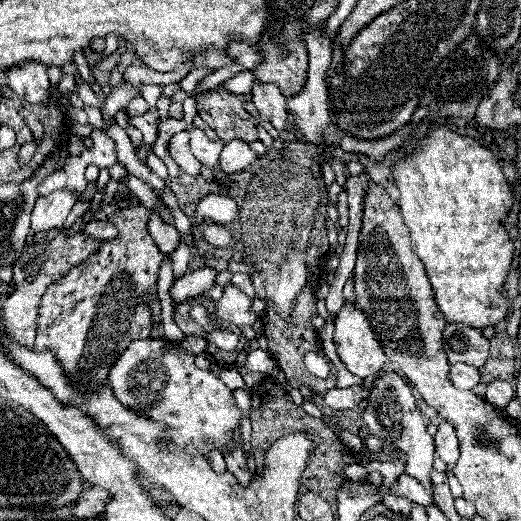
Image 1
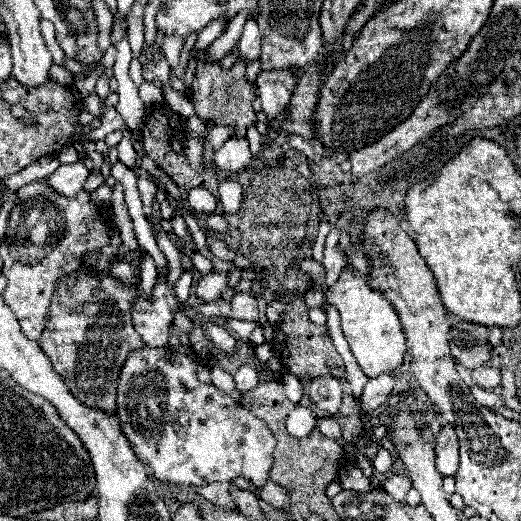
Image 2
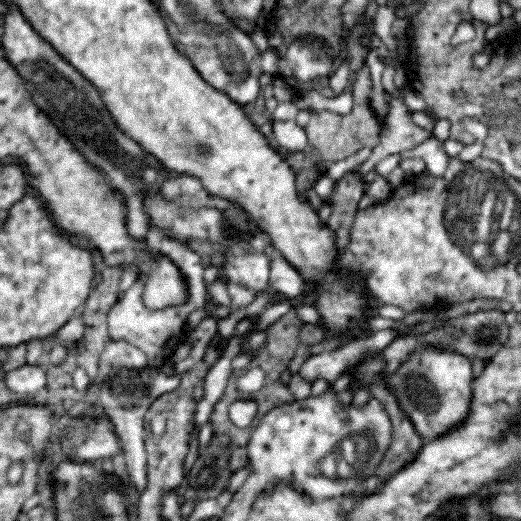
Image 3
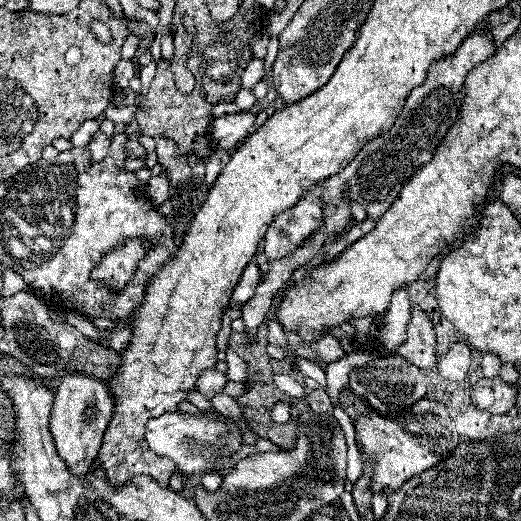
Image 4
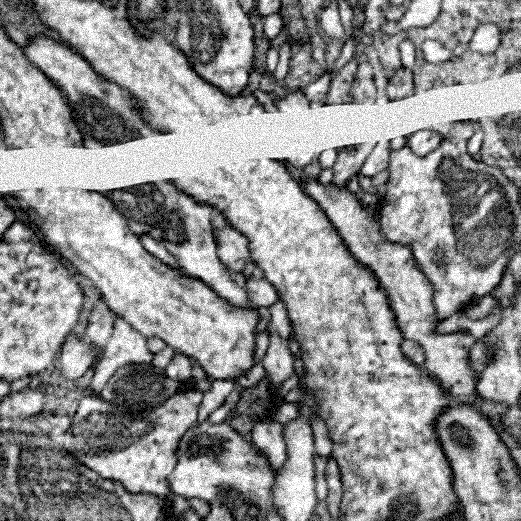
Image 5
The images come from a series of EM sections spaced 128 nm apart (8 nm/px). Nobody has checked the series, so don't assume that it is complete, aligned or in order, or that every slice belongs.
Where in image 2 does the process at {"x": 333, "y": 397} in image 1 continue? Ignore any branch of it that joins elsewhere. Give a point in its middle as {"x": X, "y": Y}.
{"x": 378, "y": 390}

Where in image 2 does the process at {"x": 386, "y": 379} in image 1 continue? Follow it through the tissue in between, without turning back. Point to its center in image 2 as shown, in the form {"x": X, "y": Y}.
{"x": 418, "y": 453}

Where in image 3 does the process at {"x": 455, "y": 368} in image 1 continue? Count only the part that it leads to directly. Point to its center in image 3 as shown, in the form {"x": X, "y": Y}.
{"x": 29, "y": 379}

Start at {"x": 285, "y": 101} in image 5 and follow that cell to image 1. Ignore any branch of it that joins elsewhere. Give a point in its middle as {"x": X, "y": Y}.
{"x": 237, "y": 156}

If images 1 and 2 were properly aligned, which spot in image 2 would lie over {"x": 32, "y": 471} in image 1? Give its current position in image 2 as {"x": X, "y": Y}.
{"x": 41, "y": 463}

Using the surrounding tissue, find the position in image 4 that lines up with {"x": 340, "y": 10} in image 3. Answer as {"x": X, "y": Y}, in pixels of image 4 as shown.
{"x": 185, "y": 12}

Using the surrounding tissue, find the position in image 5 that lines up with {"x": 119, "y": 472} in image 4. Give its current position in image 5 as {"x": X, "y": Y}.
{"x": 414, "y": 488}

